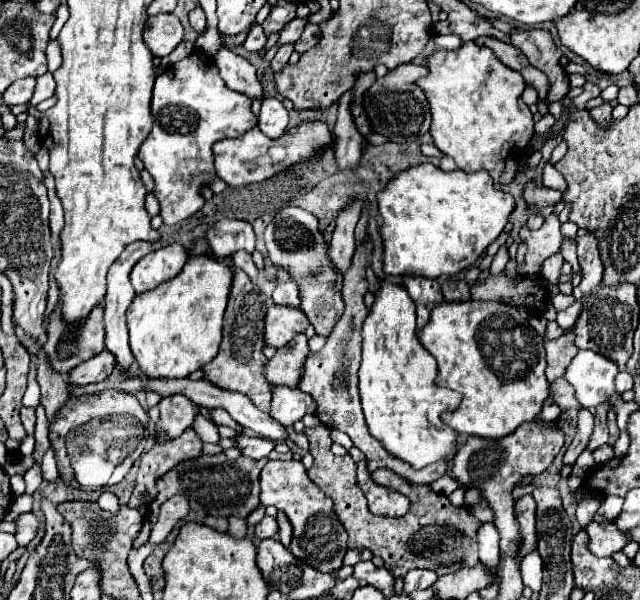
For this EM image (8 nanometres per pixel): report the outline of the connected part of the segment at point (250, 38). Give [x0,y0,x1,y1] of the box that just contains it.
[243,24,267,52]

